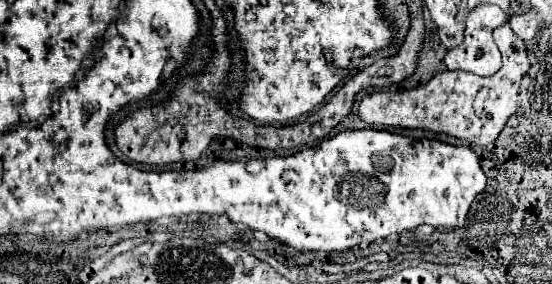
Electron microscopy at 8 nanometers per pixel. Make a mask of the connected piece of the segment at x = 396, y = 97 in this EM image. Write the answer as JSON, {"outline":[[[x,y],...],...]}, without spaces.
{"outline":[[[503,24],[495,30],[495,42],[503,54],[501,70],[491,78],[479,78],[471,72],[453,70],[429,80],[425,86],[403,92],[377,92],[365,96],[359,106],[359,116],[369,124],[383,124],[393,128],[421,128],[435,134],[447,134],[469,144],[489,146],[497,140],[507,120],[517,114],[521,78],[531,68],[525,42]]]}

